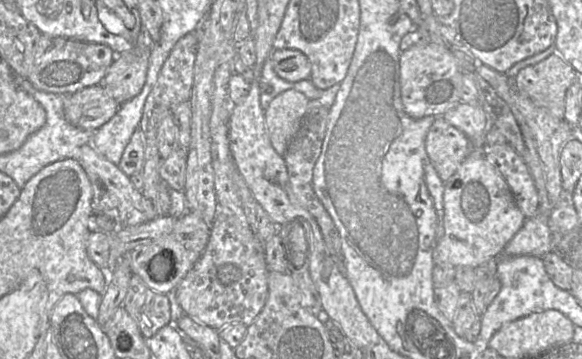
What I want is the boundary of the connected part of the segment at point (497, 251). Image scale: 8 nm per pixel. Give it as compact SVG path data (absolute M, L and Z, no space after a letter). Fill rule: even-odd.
M461 103L442 118L467 136L472 151L454 175L444 182L444 234L433 250L433 262L435 266L477 268L498 257L527 219L516 205L503 176L486 157L486 136L492 121L485 108L478 103Z

